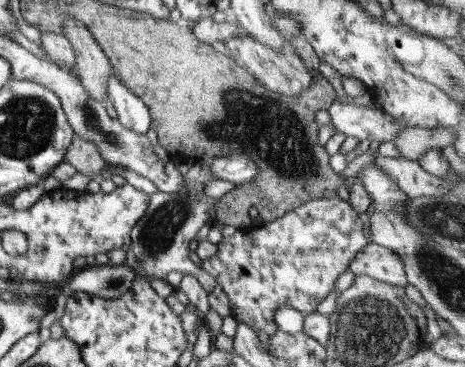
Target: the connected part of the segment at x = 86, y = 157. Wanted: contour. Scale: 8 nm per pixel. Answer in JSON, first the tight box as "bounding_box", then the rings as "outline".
{"bounding_box":[65,134,107,179],"outline":[[[76,134],[65,154],[65,162],[77,169],[77,173],[96,179],[100,178],[107,165],[100,156],[99,149],[90,140],[85,140]]]}

